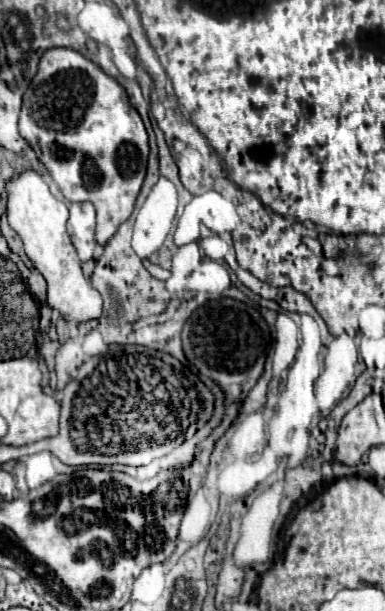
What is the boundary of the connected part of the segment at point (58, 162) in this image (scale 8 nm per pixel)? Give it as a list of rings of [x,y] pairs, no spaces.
[[[54,47],[42,53],[38,63],[38,73],[30,81],[22,97],[20,113],[20,135],[36,151],[38,159],[48,169],[50,177],[56,181],[60,191],[68,201],[92,201],[98,213],[96,241],[104,245],[124,223],[136,203],[140,187],[146,177],[148,161],[148,133],[138,111],[130,105],[126,89],[110,75],[106,75],[100,65],[82,55],[80,51],[68,47]]]

